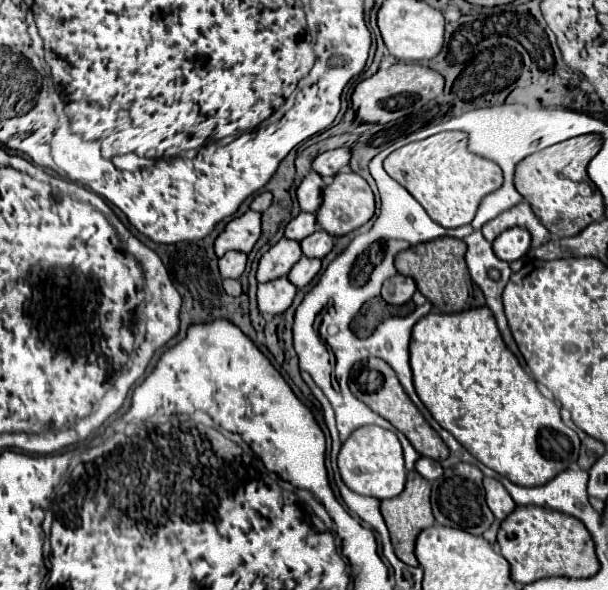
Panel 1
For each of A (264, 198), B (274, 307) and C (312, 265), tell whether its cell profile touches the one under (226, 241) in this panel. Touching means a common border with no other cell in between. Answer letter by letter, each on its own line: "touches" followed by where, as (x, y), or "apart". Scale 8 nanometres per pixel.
A: touches (256, 211)
B: apart
C: apart

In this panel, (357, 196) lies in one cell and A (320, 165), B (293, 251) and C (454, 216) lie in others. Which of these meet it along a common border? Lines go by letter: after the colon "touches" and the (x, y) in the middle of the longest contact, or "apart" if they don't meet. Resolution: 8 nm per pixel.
A: touches (335, 174)
B: apart
C: apart

